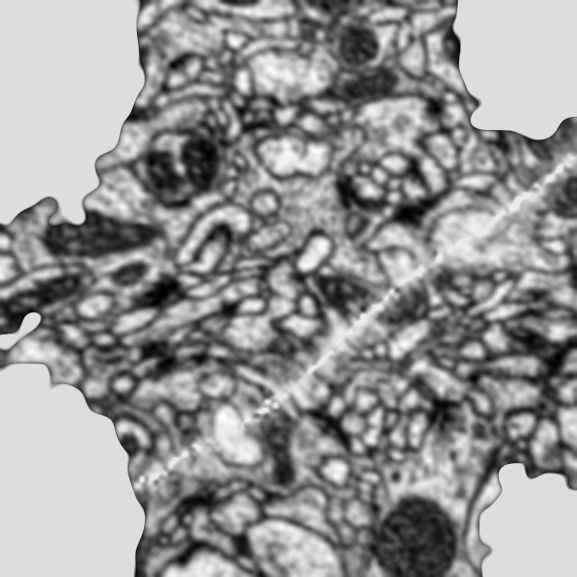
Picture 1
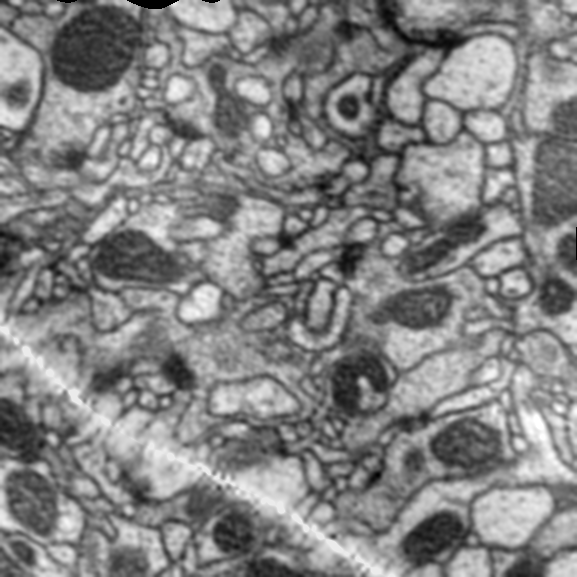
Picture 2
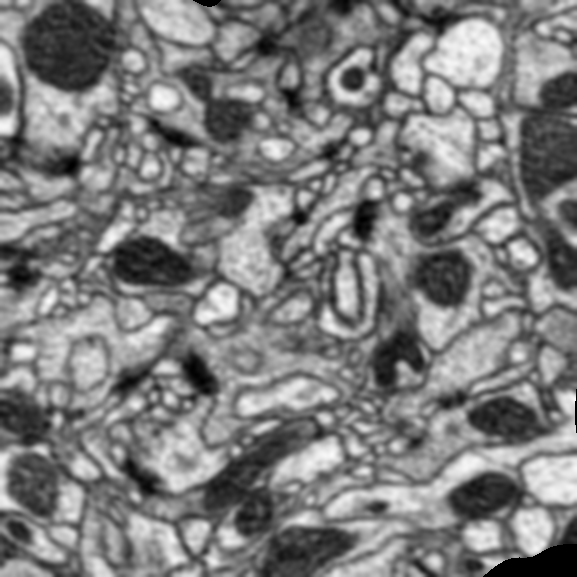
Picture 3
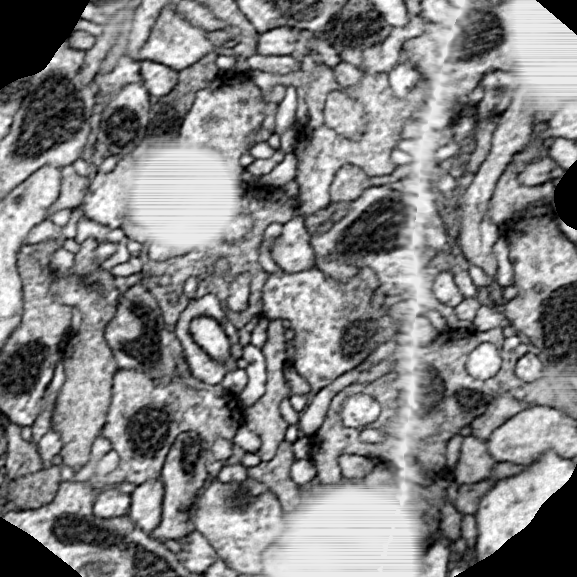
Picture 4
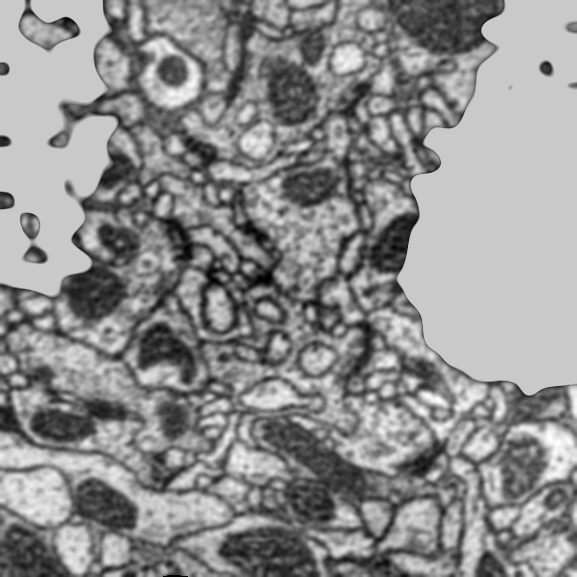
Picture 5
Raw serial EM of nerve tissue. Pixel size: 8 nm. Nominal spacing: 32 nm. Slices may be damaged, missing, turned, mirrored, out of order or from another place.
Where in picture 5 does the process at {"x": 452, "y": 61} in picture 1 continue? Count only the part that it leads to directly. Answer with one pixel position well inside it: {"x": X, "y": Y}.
{"x": 414, "y": 530}

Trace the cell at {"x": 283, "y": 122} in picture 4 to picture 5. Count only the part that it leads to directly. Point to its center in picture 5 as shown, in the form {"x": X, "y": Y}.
{"x": 426, "y": 396}

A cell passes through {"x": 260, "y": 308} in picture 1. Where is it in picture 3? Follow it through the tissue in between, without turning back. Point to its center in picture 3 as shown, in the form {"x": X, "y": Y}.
{"x": 288, "y": 227}

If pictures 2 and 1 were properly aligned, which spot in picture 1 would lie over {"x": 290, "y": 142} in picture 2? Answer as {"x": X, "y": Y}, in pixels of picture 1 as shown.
{"x": 193, "y": 405}

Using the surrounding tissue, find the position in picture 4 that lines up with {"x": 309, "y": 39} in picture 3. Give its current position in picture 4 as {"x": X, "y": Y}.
{"x": 419, "y": 502}

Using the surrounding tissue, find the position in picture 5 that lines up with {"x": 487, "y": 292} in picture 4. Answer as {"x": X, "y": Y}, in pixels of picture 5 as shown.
{"x": 406, "y": 102}

